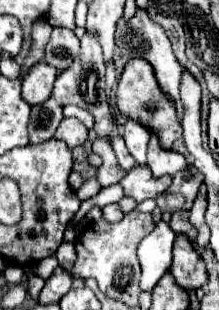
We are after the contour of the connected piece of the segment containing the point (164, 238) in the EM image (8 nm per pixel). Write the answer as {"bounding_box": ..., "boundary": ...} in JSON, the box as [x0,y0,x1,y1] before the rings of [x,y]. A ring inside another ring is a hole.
{"bounding_box":[139,221,175,291],"boundary":[[[159,221],[155,229],[139,243],[139,261],[141,261],[141,289],[151,291],[157,281],[171,267],[171,247],[175,233],[165,221]]]}

